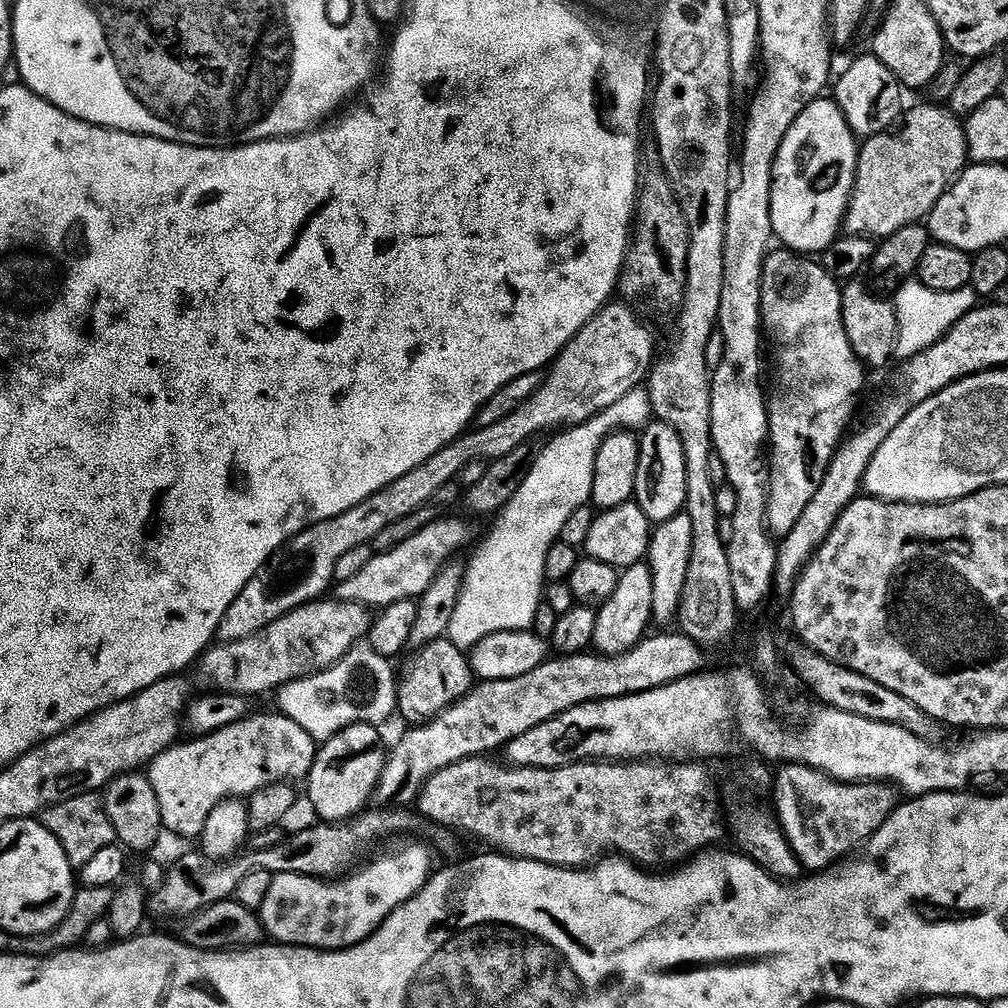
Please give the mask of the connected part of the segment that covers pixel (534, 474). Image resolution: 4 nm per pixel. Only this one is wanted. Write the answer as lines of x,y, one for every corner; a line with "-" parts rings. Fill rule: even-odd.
638,387
620,398
618,402
587,420
586,423
569,426
557,431
545,448
541,447
536,454
526,482
510,498
510,502
495,517
496,525
492,533
484,540
484,546
476,557
467,563
464,575
463,590
459,594
458,607
450,620
446,636
459,648
468,650
484,637
494,633
529,631
538,617
539,606
544,598
546,588
546,562
551,548
561,539
563,527
570,516
592,499
594,486
594,462
598,450
607,436
618,431
638,432
646,428
653,419
650,398
645,387

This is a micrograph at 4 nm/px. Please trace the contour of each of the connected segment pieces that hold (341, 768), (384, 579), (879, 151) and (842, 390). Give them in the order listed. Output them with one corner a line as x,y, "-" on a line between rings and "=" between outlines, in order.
373,723
355,724
319,745
306,783
308,800
321,821
347,822
361,815
373,803
386,759
386,747
380,731
=
436,520
425,528
417,530
413,536
405,538
401,544
393,546
389,552
373,555
371,562
349,581
338,584
339,599
354,600
369,610
383,610
391,604
403,600
420,598
434,582
434,578
453,559
459,548
468,544
468,524
464,520
=
920,104
901,115
898,123
886,132
869,136
859,145
860,157
856,167
856,185
848,212
844,215
843,231
849,236
887,238
893,236
902,226
927,221
934,206
952,187
956,177
969,167
968,143
964,133
965,121
956,116
948,106
939,108
936,104
=
791,250
769,251
767,258
764,260
764,281
762,282
762,302
760,303
760,318
762,321
763,331
772,339
772,344
776,347
776,393
771,393
770,403
768,406
768,434
770,437
770,449
772,448
772,466
770,462
770,471
767,473
768,487
768,530
773,537
783,538
798,526
798,518
802,518
802,510
810,506
810,498
818,494
822,482
828,473
828,467
832,465
832,459
836,456
836,451
845,439
849,431
849,424
856,412
856,399
860,396
860,391
864,388
864,375
866,369
864,364
856,357
856,354
850,346
850,338
846,338
844,329
844,319
842,318
842,295
841,285
835,276
824,268
823,263
816,262
811,264
811,259
801,258
797,253

